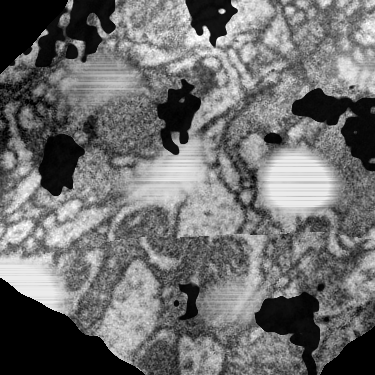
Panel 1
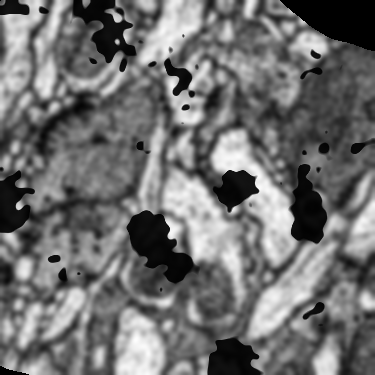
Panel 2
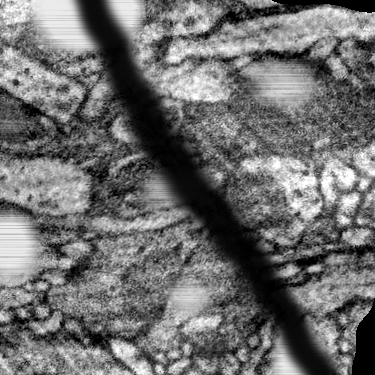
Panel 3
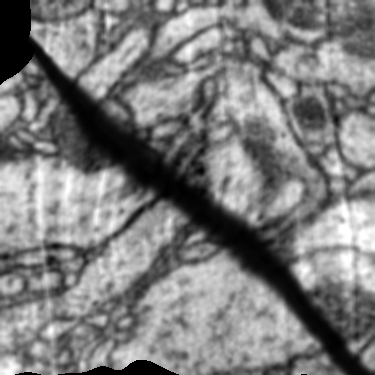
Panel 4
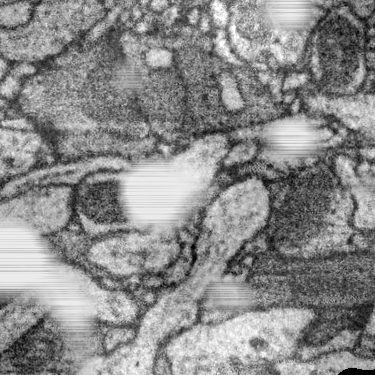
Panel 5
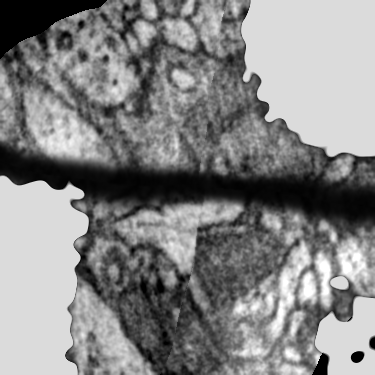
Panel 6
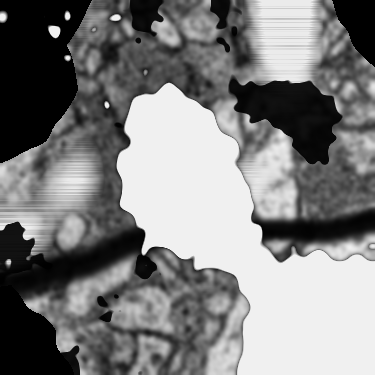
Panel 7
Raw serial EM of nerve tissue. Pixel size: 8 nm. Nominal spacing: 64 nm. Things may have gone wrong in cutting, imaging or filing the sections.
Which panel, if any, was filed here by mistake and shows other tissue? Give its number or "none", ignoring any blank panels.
4

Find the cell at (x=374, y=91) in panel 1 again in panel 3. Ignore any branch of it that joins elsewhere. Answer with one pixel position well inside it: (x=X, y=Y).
(x=338, y=177)

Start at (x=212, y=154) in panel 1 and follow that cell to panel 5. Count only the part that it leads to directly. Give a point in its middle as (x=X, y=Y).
(x=241, y=153)

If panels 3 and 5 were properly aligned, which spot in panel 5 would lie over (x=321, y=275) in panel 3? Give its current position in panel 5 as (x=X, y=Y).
(x=344, y=124)

